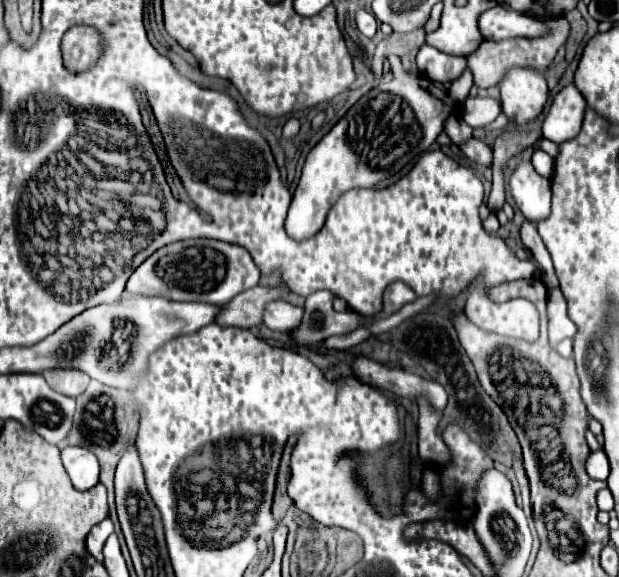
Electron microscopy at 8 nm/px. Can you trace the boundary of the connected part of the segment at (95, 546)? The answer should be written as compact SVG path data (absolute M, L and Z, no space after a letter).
M104 519L102 523L94 525L88 539L86 539L86 547L88 551L98 557L98 561L102 561L102 545L106 541L106 537L110 537L110 533L114 531L114 523L110 519Z

